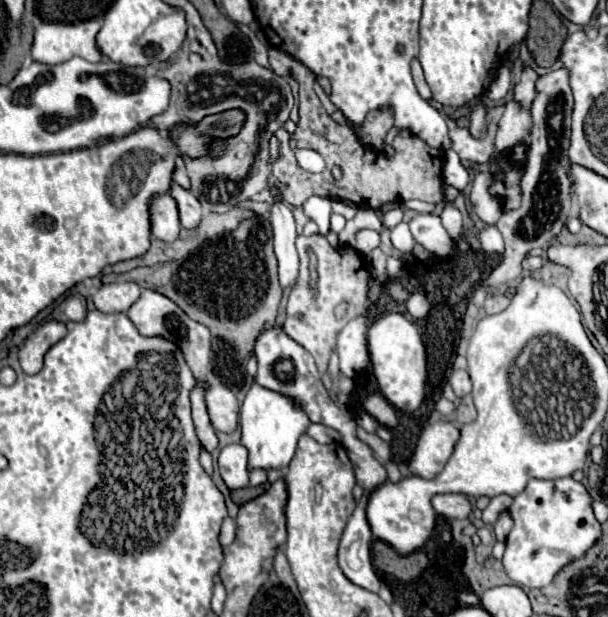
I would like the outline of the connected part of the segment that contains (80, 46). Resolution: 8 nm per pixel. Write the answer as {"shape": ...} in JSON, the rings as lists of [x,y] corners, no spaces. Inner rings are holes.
{"shape":[[[86,20],[78,24],[44,22],[34,30],[32,58],[42,64],[60,64],[74,56],[90,62],[102,62],[104,56],[98,52],[96,36],[102,24],[98,20]]]}

